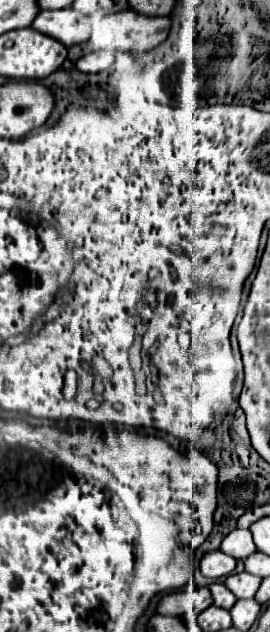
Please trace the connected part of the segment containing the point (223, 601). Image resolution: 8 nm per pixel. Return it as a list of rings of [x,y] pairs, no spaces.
[[[212,582],[208,588],[212,592],[212,604],[216,604],[220,608],[226,608],[226,610],[230,610],[234,606],[236,596],[222,582]]]

